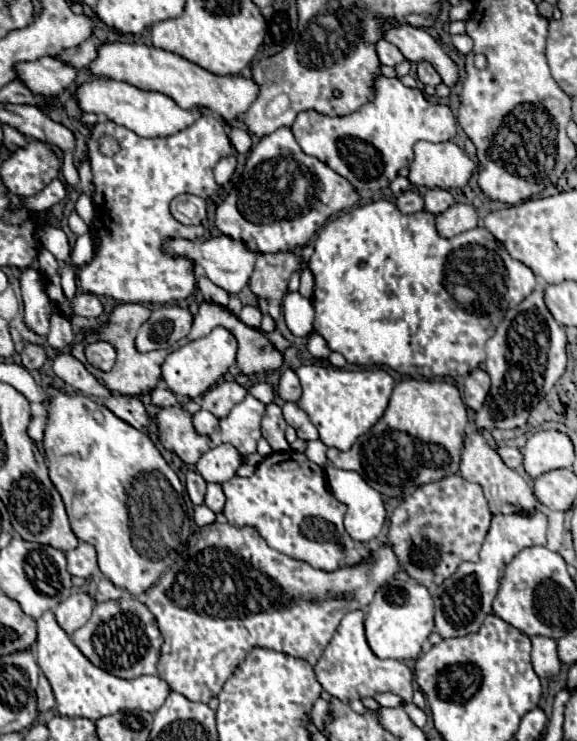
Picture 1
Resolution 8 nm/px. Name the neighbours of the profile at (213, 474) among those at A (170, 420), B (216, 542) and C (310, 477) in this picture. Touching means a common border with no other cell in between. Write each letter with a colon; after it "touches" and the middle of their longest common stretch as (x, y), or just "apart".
A: touches (204, 453)
B: apart
C: touches (228, 479)

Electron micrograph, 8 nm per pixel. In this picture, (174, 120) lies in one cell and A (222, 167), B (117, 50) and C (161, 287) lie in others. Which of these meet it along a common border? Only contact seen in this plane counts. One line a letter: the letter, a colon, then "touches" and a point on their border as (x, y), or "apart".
A: apart
B: touches (152, 90)
C: touches (151, 137)

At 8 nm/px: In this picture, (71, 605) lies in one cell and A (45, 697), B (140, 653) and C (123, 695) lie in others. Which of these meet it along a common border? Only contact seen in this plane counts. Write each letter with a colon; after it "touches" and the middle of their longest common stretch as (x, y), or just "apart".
A: apart
B: touches (86, 620)
C: touches (60, 625)

